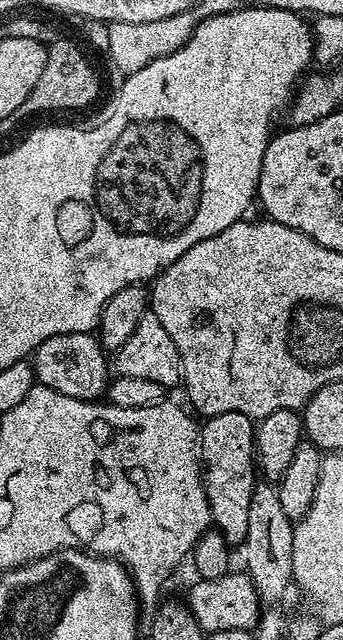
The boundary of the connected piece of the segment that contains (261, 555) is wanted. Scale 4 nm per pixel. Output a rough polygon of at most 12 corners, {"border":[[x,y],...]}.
{"border":[[256,480],[243,565],[260,602],[293,585],[295,526]]}

